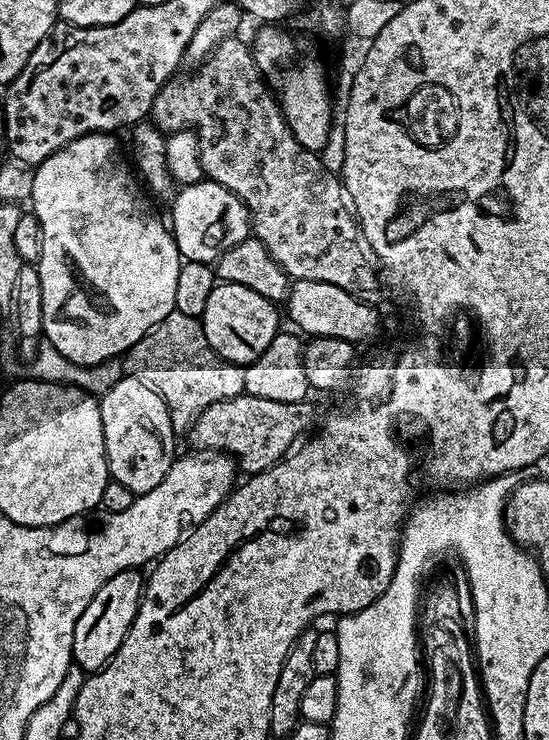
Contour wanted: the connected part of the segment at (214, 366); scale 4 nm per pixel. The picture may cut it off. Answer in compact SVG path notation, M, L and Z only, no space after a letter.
M174 310L158 322L122 359L129 376L146 382L166 402L172 419L172 429L178 434L187 433L193 422L214 402L233 400L244 392L244 368L231 364L212 349L206 330L199 319L188 312Z

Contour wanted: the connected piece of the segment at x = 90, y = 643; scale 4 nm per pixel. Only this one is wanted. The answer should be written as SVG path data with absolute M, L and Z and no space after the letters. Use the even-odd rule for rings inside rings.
M127 568L114 578L110 578L90 598L90 606L82 610L82 618L74 626L74 646L72 647L72 658L75 667L83 668L85 673L91 674L100 671L112 656L122 646L130 626L134 622L136 613L140 610L140 598L144 594L146 576L143 571L135 568Z

